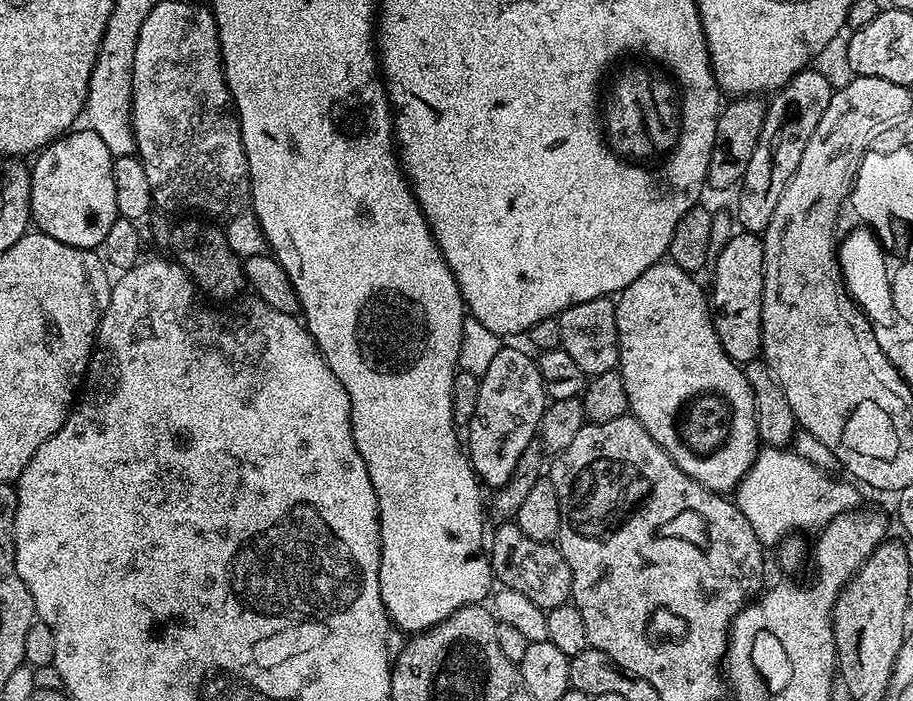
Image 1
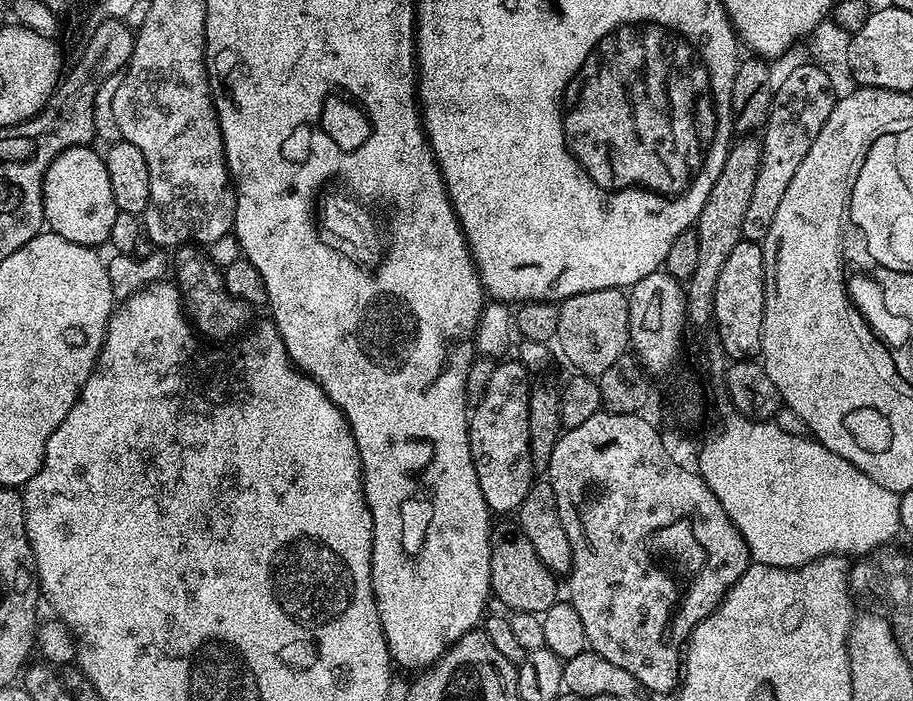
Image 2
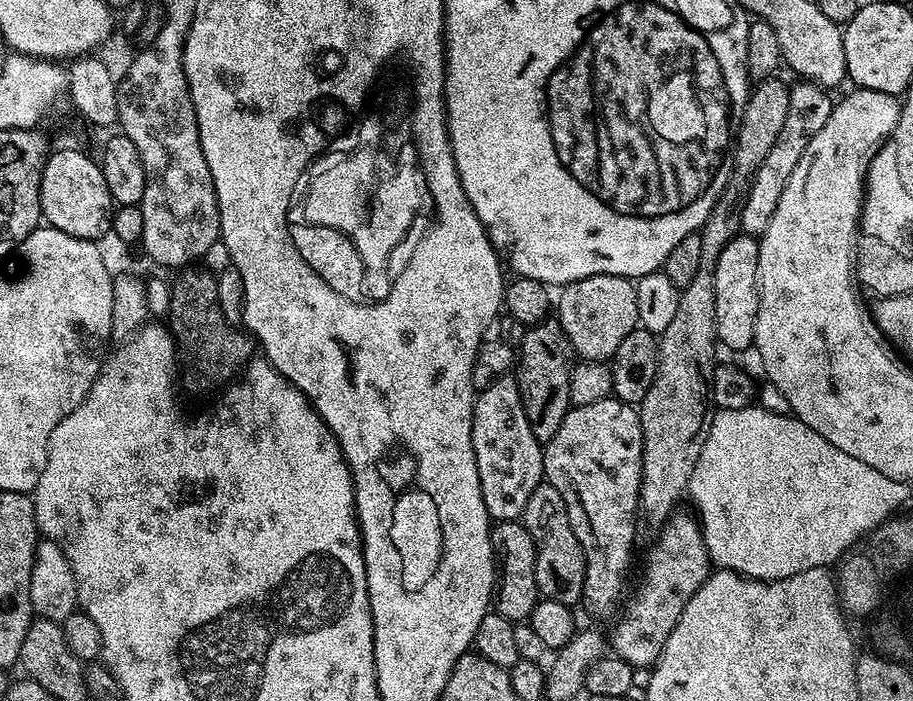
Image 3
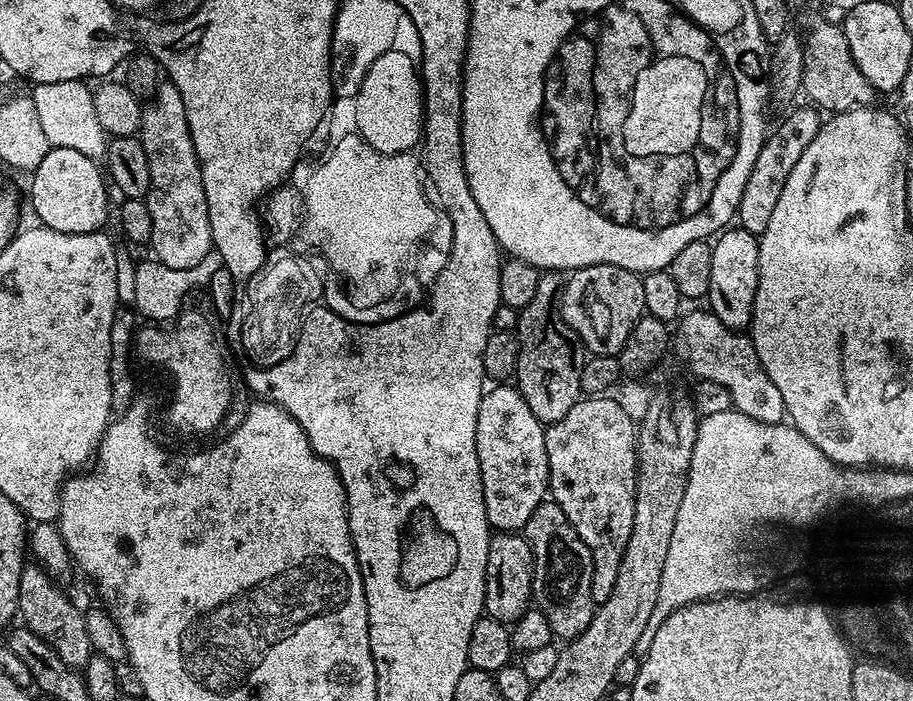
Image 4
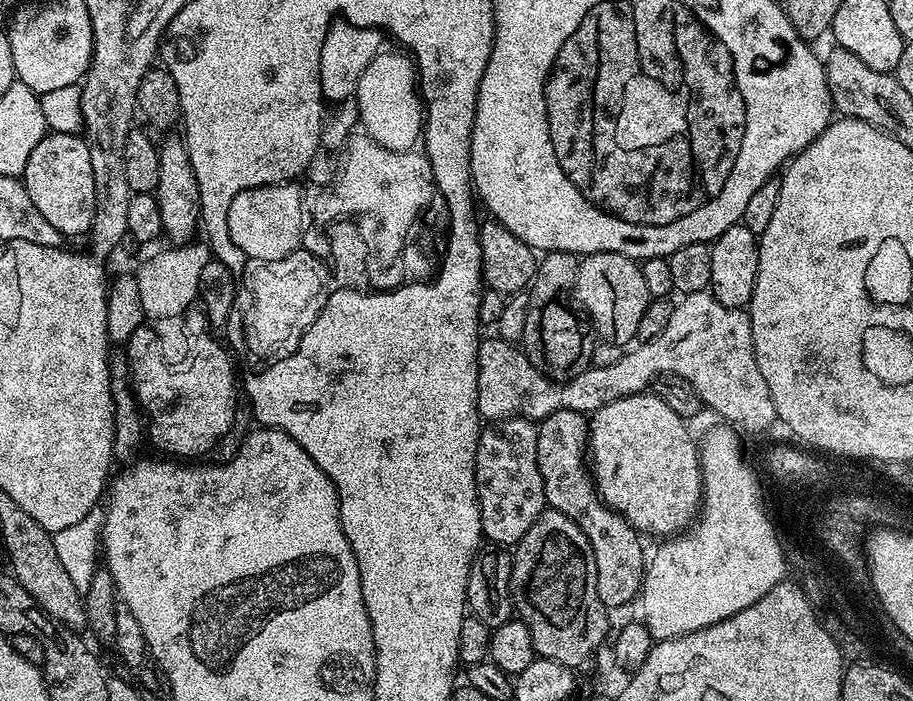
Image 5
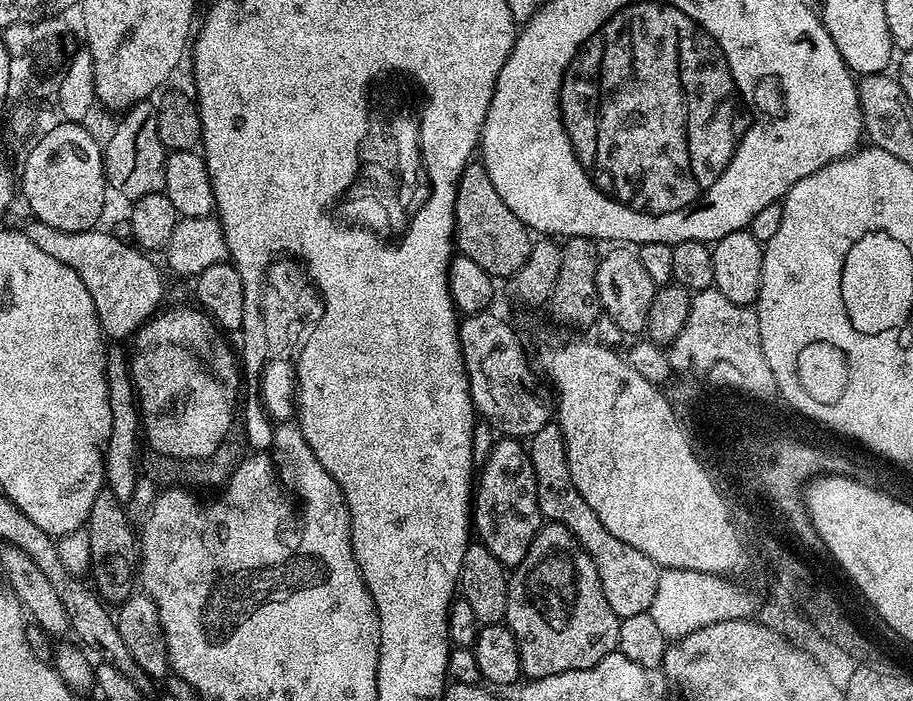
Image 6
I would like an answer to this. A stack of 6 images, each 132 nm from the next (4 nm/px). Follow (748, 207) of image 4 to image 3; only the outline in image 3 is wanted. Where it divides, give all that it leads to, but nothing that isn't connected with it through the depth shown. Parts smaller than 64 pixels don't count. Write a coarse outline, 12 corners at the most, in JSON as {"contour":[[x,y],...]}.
{"contour":[[791,85],[790,114],[742,196],[740,231],[761,237],[833,99]]}

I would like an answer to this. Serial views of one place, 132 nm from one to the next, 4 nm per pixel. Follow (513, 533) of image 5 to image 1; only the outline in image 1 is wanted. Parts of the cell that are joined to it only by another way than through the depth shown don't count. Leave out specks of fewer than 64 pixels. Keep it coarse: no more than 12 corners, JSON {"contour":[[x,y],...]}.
{"contour":[[500,348],[466,427],[485,489],[510,480],[537,439],[542,374]]}

